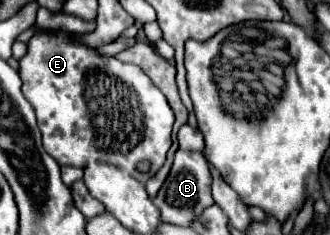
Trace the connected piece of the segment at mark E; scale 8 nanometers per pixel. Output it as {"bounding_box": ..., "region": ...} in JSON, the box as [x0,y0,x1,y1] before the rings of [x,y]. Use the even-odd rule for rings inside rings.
{"bounding_box":[19,31,173,183],"region":[[[67,31],[37,33],[27,43],[27,53],[19,59],[19,75],[23,81],[23,95],[29,99],[37,113],[37,125],[43,135],[45,151],[59,165],[85,167],[87,161],[107,161],[119,165],[129,175],[145,183],[165,163],[165,155],[171,147],[173,111],[165,95],[153,85],[153,81],[137,67],[119,61],[111,55],[99,55],[95,47],[77,43]],[[149,161],[151,169],[141,173],[137,163]]]}

